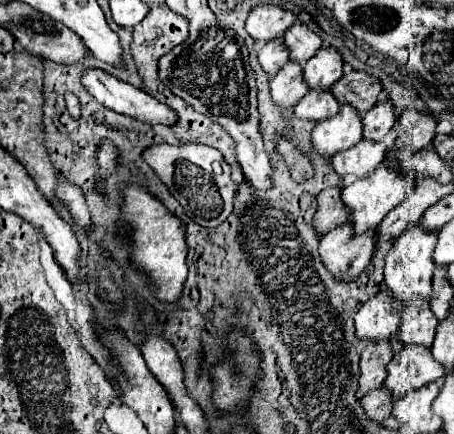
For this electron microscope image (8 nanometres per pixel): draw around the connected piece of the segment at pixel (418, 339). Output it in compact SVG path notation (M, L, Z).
M406 305L400 325L400 339L406 347L422 345L430 347L436 333L436 317L432 317L430 305Z

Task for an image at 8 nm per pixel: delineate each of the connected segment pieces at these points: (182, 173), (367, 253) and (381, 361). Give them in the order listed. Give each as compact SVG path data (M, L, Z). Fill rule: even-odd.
M158 143L158 145L146 147L142 151L142 157L154 169L154 173L160 177L160 181L168 187L168 191L174 195L174 199L184 207L186 215L194 223L198 223L202 227L216 227L232 213L232 199L236 193L236 183L232 181L230 167L218 149L200 145L200 143L180 143L180 145ZM214 161L218 161L222 165L222 169L224 169L222 175L212 173Z
M344 223L324 235L318 245L322 265L342 283L358 279L374 255L374 231L368 237L360 237L360 241L348 241L348 237L352 237L352 229Z
M372 341L366 343L366 349L362 351L360 357L360 379L356 389L358 399L362 399L368 391L384 385L386 363L390 361L390 357L392 357L390 345L372 345Z

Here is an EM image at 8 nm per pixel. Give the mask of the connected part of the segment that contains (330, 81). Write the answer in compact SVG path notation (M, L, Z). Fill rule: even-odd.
M320 49L304 65L304 81L310 91L330 91L330 87L342 77L342 59L334 49Z

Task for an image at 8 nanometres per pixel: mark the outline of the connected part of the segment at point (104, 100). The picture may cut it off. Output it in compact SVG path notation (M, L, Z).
M96 67L86 69L80 81L96 101L100 101L104 107L112 111L130 115L150 125L156 125L156 123L170 125L172 121L176 121L176 115L172 113L172 109L168 109L166 105L162 105L142 89L120 81L102 69L96 69Z

